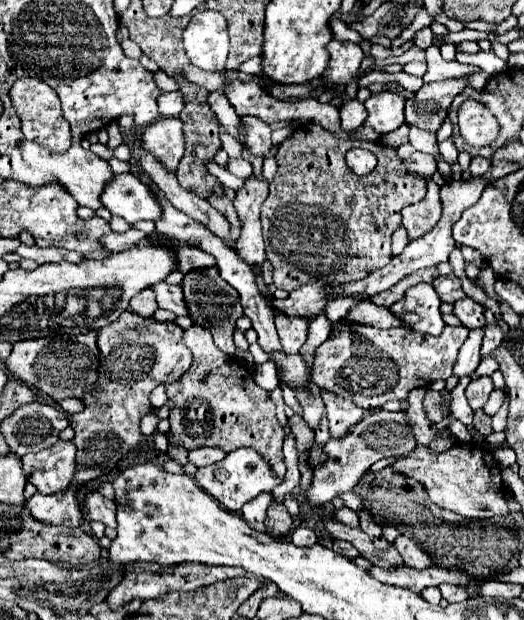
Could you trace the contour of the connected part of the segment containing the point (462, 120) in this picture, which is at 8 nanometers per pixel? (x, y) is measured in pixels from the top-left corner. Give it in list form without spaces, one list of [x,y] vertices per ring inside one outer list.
[[[467,100],[459,110],[459,132],[467,144],[483,148],[497,138],[499,124],[489,116],[489,110],[483,104]]]

